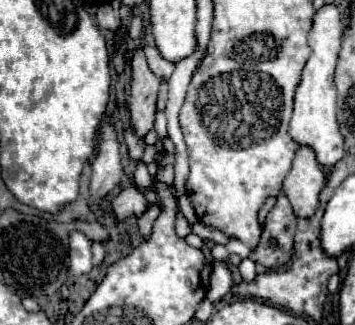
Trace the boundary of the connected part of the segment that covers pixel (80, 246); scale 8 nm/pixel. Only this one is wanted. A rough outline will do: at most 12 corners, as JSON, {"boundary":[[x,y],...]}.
{"boundary":[[70,234],[70,270],[80,276],[92,270],[92,242]]}

